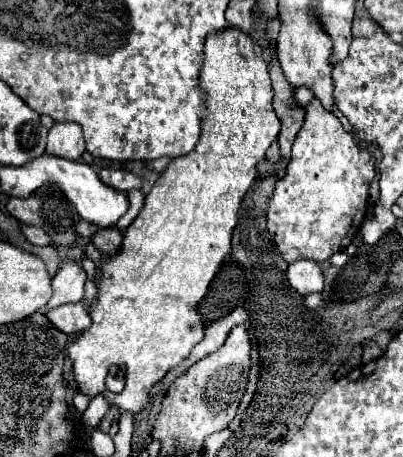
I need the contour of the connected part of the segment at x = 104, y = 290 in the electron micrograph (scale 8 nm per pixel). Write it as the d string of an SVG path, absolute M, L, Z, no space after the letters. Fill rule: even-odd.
M226 28L224 32L220 34L212 34L206 38L206 46L204 46L204 66L200 68L200 84L204 86L206 94L208 94L208 100L206 100L206 106L208 106L208 118L204 118L204 126L202 126L202 134L200 134L200 142L196 144L196 148L186 154L186 156L180 156L180 158L174 158L170 162L170 166L166 168L166 172L160 176L160 182L156 182L156 186L152 188L152 192L146 196L144 200L144 208L140 210L140 214L134 218L134 222L128 226L124 238L122 238L122 244L120 244L120 250L116 256L110 256L102 268L100 268L100 278L98 278L98 298L94 304L90 304L90 318L92 318L92 324L86 332L82 332L70 346L68 346L68 352L66 356L72 360L72 366L74 366L74 382L78 386L78 390L82 394L86 394L88 398L94 398L98 394L102 394L106 398L108 404L116 406L120 414L138 414L140 410L144 410L148 406L148 398L150 398L150 390L156 382L160 382L172 368L176 368L184 358L190 356L192 348L200 342L200 338L204 338L204 322L202 322L202 316L198 314L198 304L202 300L202 296L206 294L220 262L224 260L226 254L230 254L230 240L232 240L232 230L238 222L238 208L240 208L240 202L242 202L242 196L248 192L248 188L252 186L254 178L256 178L256 166L260 160L264 160L266 156L266 150L268 146L274 142L274 138L278 136L280 132L280 120L272 108L272 86L270 86L270 76L268 76L268 68L266 68L266 62L262 58L262 48L244 32L236 30L236 28ZM116 366L116 368L122 368L124 374L126 374L126 384L124 384L124 390L120 394L114 394L106 388L106 376L108 376L108 370Z

